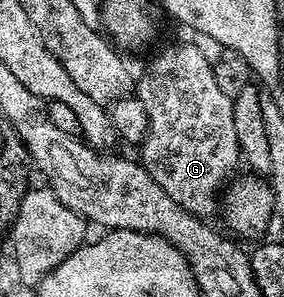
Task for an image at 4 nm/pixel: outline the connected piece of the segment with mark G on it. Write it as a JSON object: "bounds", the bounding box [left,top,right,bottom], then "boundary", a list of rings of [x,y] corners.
{"bounds":[135,40,240,218],"boundary":[[[187,40],[187,42],[177,42],[165,47],[149,64],[145,72],[140,74],[135,86],[136,97],[139,98],[147,111],[148,116],[148,135],[145,137],[140,147],[139,155],[142,165],[148,172],[152,179],[155,180],[167,196],[175,200],[180,207],[183,207],[189,214],[194,214],[200,218],[209,218],[216,206],[219,206],[219,197],[221,191],[224,189],[226,182],[234,175],[235,166],[240,163],[240,150],[238,148],[238,137],[235,133],[235,120],[234,120],[234,108],[233,99],[224,95],[220,91],[219,84],[216,83],[213,65],[207,62],[206,58],[203,57],[200,50],[194,44],[194,42]]]}

